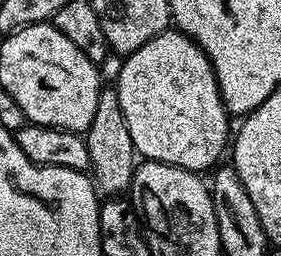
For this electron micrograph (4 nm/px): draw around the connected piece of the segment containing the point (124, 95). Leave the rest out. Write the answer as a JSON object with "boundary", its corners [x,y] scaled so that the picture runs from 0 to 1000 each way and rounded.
{"boundary":[[[591,117],[509,164],[495,195],[456,207],[434,234],[445,238],[416,281],[409,340],[491,613],[637,648],[705,680],[726,676],[726,656],[754,660],[776,637],[769,625],[783,617],[786,590],[797,578],[804,590],[819,559],[822,457],[786,379],[765,273],[730,199],[662,125]]]}

